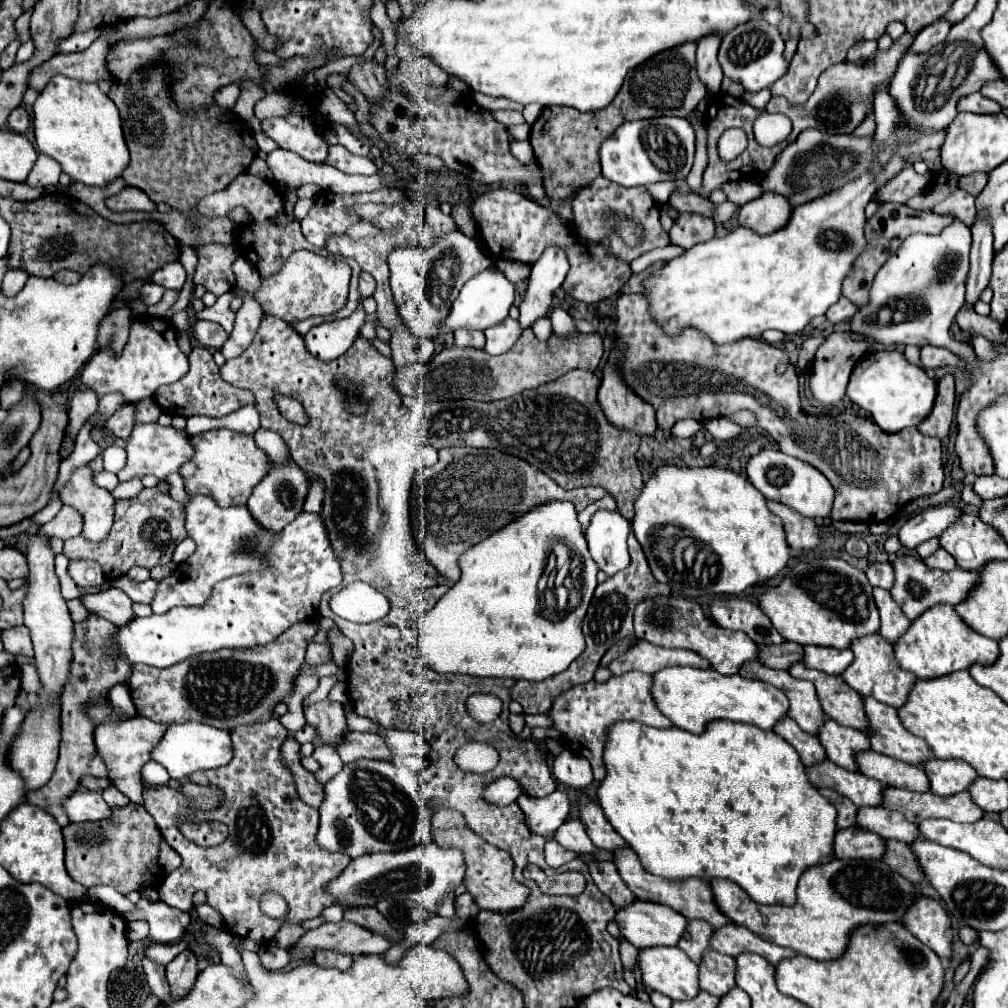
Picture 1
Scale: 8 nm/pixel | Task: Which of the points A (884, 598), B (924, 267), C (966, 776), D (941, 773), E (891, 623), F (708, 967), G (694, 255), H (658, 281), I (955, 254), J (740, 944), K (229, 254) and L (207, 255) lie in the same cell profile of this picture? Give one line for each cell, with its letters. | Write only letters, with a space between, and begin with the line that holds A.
A E
B I
C D
F
G H
J
K L

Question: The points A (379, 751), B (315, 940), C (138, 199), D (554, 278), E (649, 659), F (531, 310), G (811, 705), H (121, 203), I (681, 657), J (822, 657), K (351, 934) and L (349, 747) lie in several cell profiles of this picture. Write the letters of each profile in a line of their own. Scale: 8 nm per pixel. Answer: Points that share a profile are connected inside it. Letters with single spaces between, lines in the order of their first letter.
A L
B K
C H
D F
E I
G
J

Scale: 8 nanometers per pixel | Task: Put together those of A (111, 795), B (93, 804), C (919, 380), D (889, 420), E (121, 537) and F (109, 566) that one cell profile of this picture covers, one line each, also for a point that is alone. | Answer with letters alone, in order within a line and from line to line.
A
B
C D
E F

